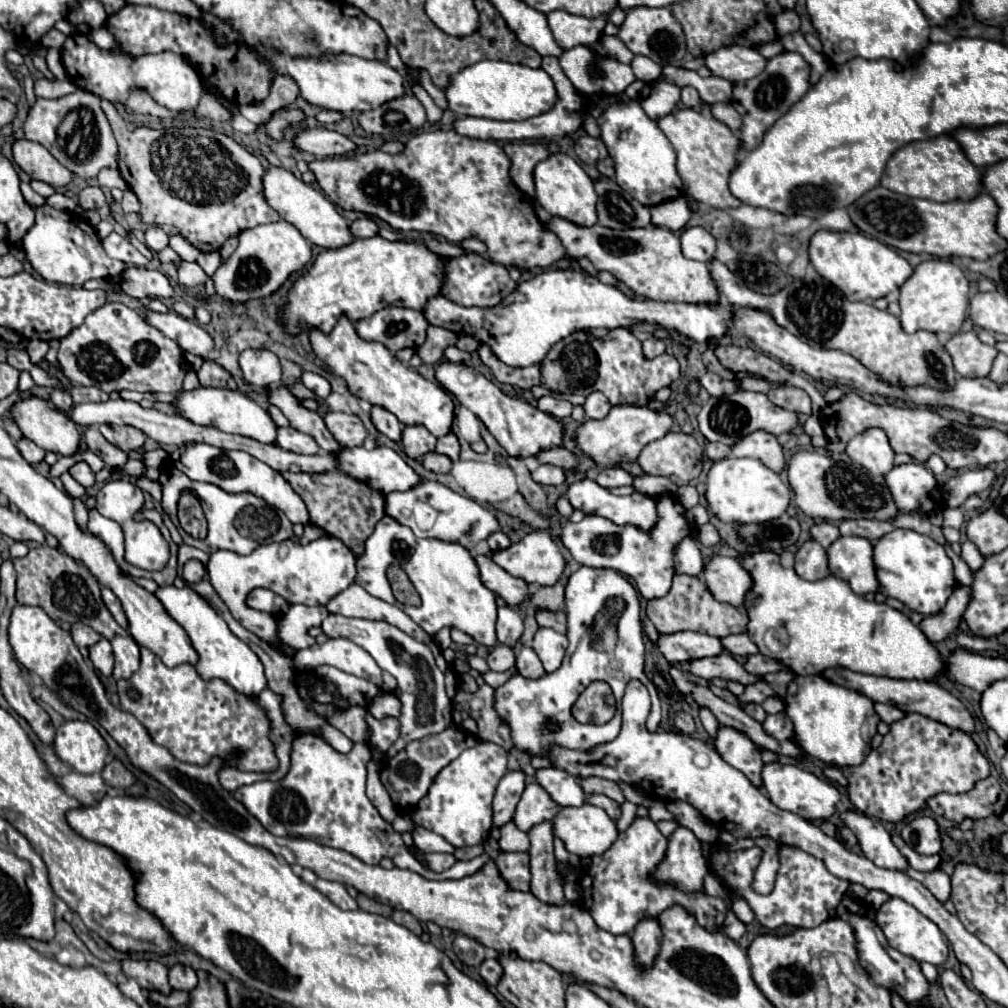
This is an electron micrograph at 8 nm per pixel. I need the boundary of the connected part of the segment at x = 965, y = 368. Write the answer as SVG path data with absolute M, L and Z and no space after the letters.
M973 331L953 335L953 339L945 343L945 349L953 357L953 367L961 377L987 377L999 353L995 347L981 343Z

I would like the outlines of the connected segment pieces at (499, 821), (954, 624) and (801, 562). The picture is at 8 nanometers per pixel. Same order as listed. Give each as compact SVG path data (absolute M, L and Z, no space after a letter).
M509 771L497 785L497 793L493 799L493 825L501 827L513 819L519 797L525 789L525 773Z
M961 585L955 587L943 611L921 621L919 627L923 629L929 641L933 643L943 641L945 637L949 637L959 629L959 623L963 621L963 615L965 615L965 607L969 605L969 595L971 595L971 587L961 587Z
M815 539L805 541L795 555L795 571L809 581L825 579L829 575L827 551Z

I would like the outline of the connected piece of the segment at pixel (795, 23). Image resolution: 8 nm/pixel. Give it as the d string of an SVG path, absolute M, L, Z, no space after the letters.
M783 11L779 15L775 15L775 27L779 35L787 35L787 33L795 33L799 31L799 15L795 11Z

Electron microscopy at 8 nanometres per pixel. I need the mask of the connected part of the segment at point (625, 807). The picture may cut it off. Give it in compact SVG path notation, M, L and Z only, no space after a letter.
M625 801L623 805L621 805L621 817L617 819L617 829L619 831L625 831L633 821L635 821L635 817L637 817L637 805L633 805L633 803L629 803L629 801Z

